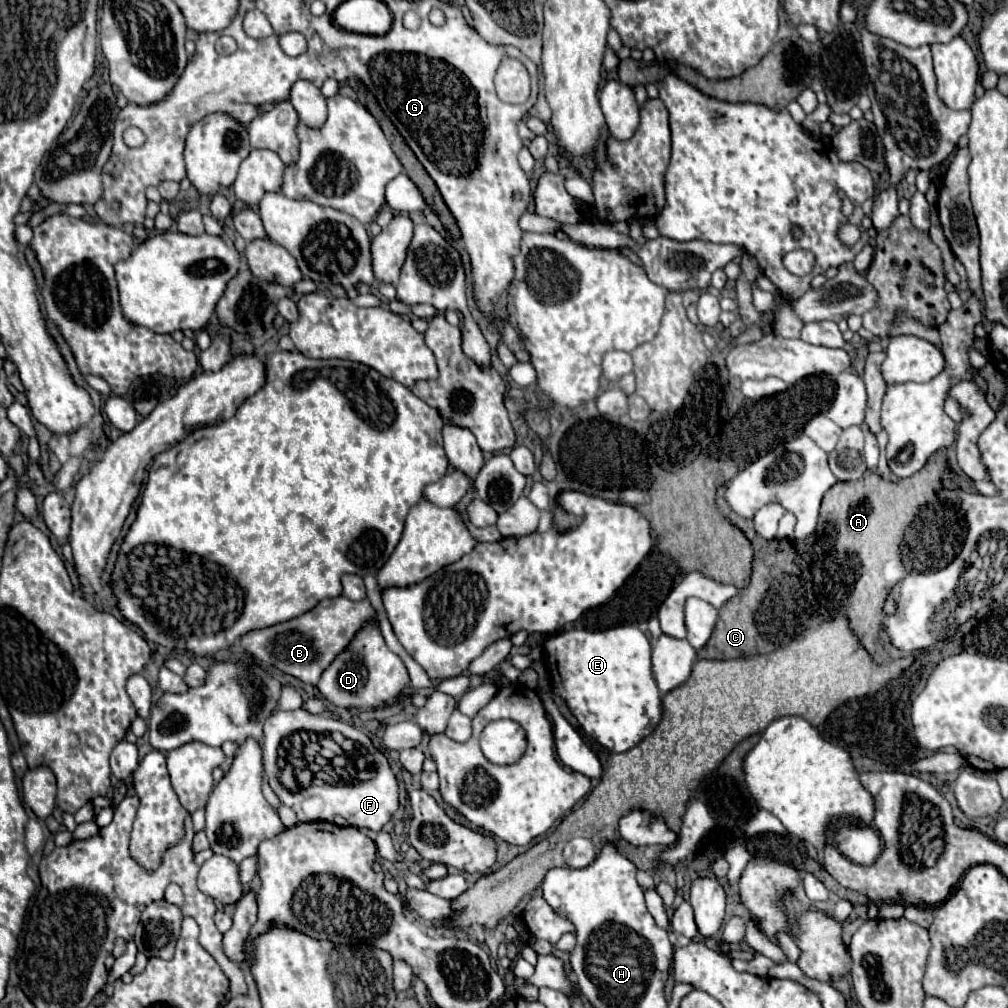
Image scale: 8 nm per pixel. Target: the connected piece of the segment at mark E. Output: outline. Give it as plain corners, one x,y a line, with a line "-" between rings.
637,626
601,632
567,630
545,640
553,694
561,696
581,730
603,748
621,754
637,746
661,720
661,694
651,672
651,644

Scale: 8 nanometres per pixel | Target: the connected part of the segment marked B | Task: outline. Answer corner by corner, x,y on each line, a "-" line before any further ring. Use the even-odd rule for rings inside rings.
325,598
307,614
245,634
239,642
241,646
259,662
267,666
275,666
281,672
295,676
303,684
315,686
323,674
323,670
347,648
351,636
363,628
363,624
377,622
377,612
371,602
365,598
361,602
353,602
349,598

